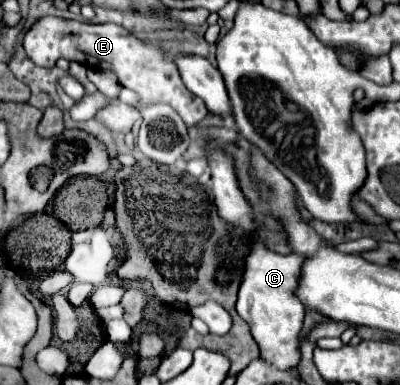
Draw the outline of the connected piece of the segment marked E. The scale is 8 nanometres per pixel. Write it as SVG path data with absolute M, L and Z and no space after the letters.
M41 17L23 35L23 49L37 67L53 67L55 61L63 57L67 61L77 61L87 69L97 69L97 71L109 69L117 75L123 87L135 91L141 97L139 101L141 105L157 105L157 103L171 105L181 115L187 127L197 125L207 115L205 103L197 95L187 91L173 61L163 57L159 47L145 45L121 25L115 23L93 25L93 23L71 21L63 17Z

